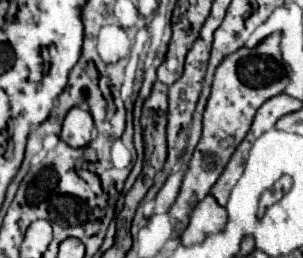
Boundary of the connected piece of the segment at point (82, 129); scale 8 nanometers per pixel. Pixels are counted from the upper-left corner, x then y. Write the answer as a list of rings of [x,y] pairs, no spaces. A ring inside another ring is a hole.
[[[71,108],[63,120],[63,130],[61,138],[73,146],[73,148],[83,148],[89,144],[93,132],[93,118],[87,110],[81,108]]]

